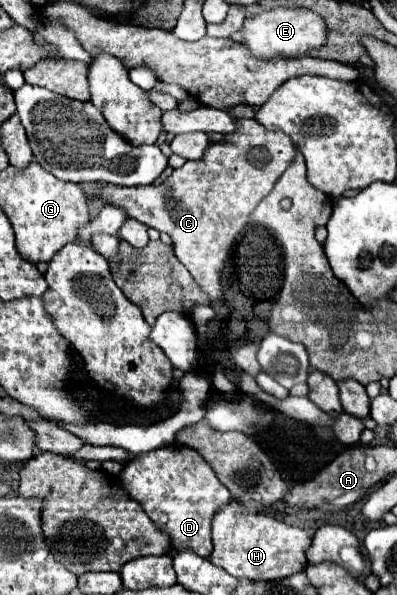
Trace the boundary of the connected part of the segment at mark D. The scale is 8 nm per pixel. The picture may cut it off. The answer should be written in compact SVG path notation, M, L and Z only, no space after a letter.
M171 443L169 447L135 455L125 465L119 479L131 495L131 499L139 501L139 505L159 527L159 531L169 535L171 551L181 553L189 549L201 557L211 555L213 515L233 497L229 489L215 477L211 465L203 461L203 457L197 451L179 443Z

